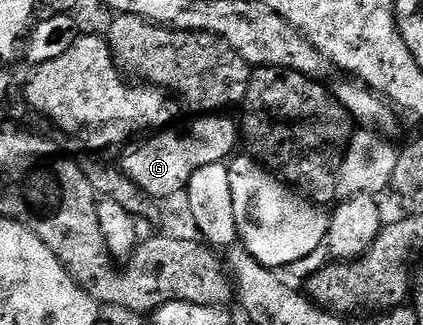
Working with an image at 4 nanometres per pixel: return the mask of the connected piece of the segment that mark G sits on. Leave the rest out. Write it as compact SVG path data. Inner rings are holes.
M209 112L194 117L197 118L194 122L189 122L178 130L166 128L138 141L128 151L130 154L125 159L120 159L121 171L135 180L135 184L139 184L147 196L158 200L173 198L180 190L181 193L188 191L191 176L195 176L199 168L207 168L207 164L228 163L238 153L237 145L242 145L243 135L238 119L228 118L229 116L225 112Z

